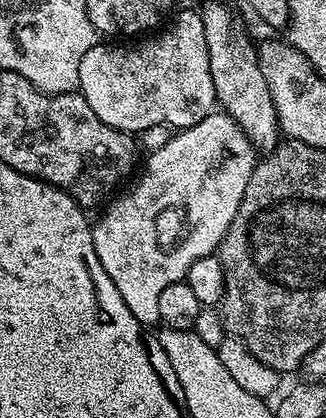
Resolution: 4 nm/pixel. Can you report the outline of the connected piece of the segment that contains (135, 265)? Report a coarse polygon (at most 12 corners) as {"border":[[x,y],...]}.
{"border":[[223,111],[171,134],[91,226],[141,326],[220,248],[258,150]]}

